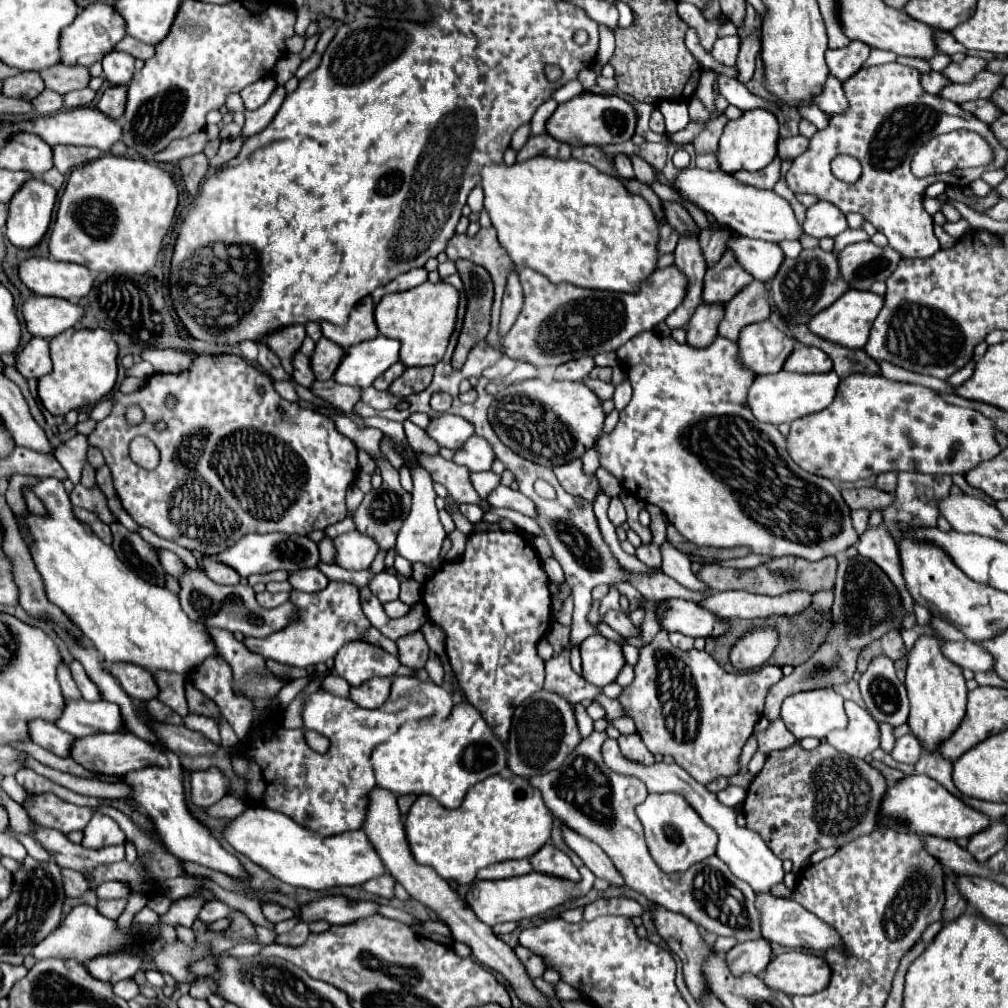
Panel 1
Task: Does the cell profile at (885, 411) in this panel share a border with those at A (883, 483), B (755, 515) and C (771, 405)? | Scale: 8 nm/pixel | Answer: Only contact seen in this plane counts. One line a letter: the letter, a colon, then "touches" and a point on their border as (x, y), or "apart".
A: touches (887, 471)
B: touches (806, 470)
C: touches (819, 410)

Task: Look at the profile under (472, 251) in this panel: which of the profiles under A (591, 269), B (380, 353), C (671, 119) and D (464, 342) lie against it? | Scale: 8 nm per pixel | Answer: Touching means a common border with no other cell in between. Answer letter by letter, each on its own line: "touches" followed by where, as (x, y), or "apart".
A: touches (503, 248)
B: apart
C: apart
D: touches (493, 286)

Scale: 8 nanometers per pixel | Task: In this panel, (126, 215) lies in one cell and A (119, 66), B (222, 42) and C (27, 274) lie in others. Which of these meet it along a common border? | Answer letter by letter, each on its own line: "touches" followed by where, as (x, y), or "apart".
A: apart
B: touches (143, 158)
C: touches (74, 262)

